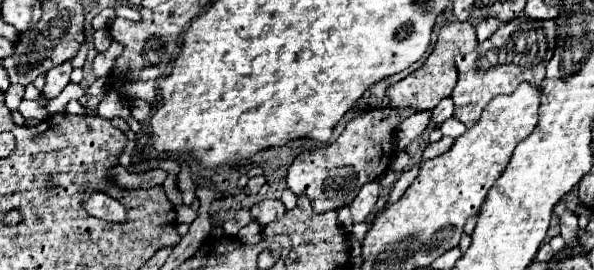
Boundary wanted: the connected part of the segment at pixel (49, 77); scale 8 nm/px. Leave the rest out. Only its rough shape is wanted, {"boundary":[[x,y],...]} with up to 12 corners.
{"boundary":[[70,62],[46,72],[42,96],[56,98],[70,82]]}

